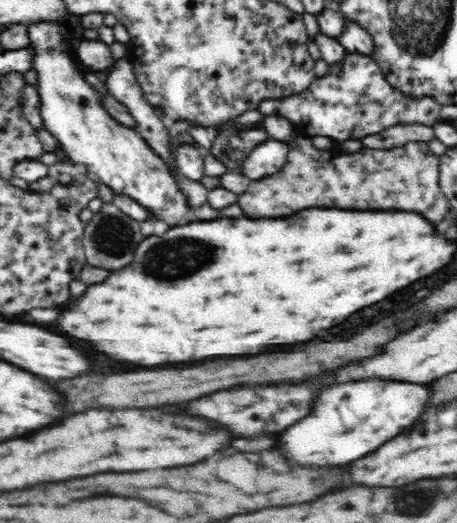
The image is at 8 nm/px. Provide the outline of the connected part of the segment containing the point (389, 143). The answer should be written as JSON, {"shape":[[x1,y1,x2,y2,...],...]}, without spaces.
{"shape":[[408,123,391,125,379,133,365,136,361,142,363,146,371,149,388,150,401,147,410,141,427,143,434,137,434,131,429,125,422,123]]}

